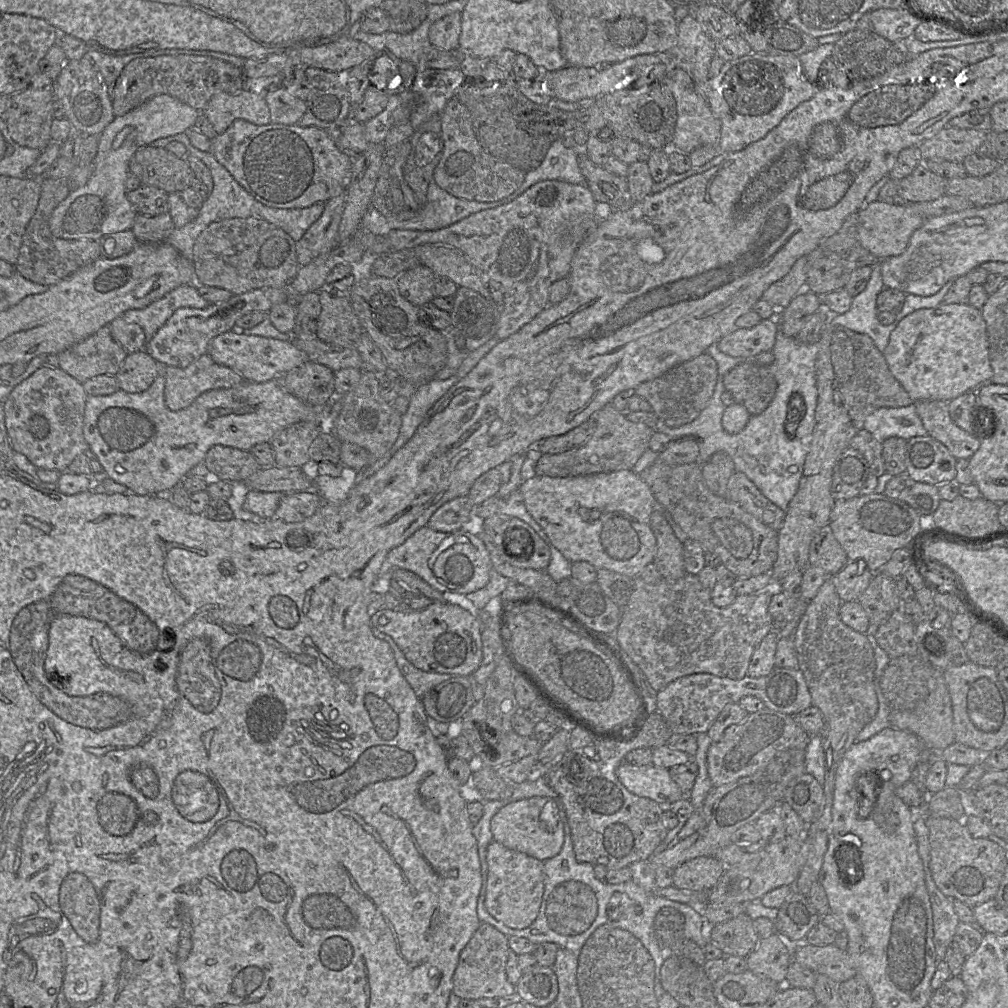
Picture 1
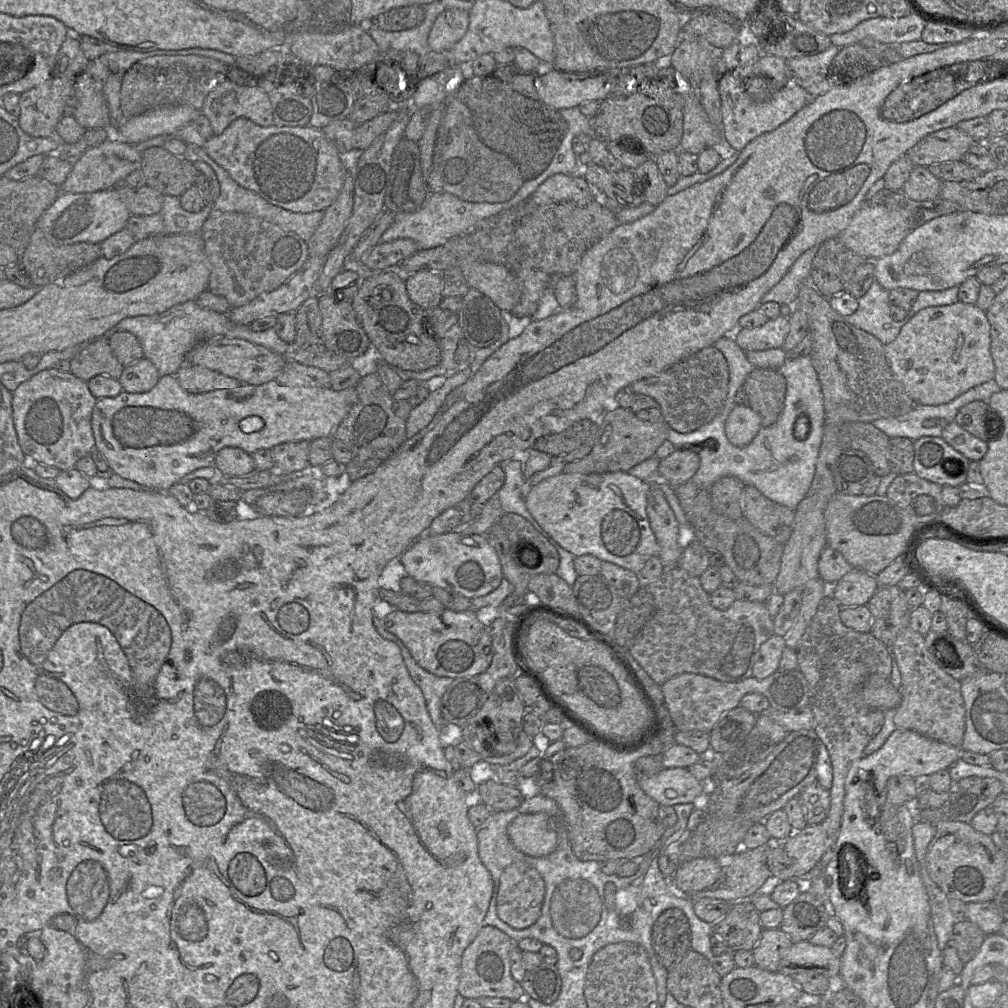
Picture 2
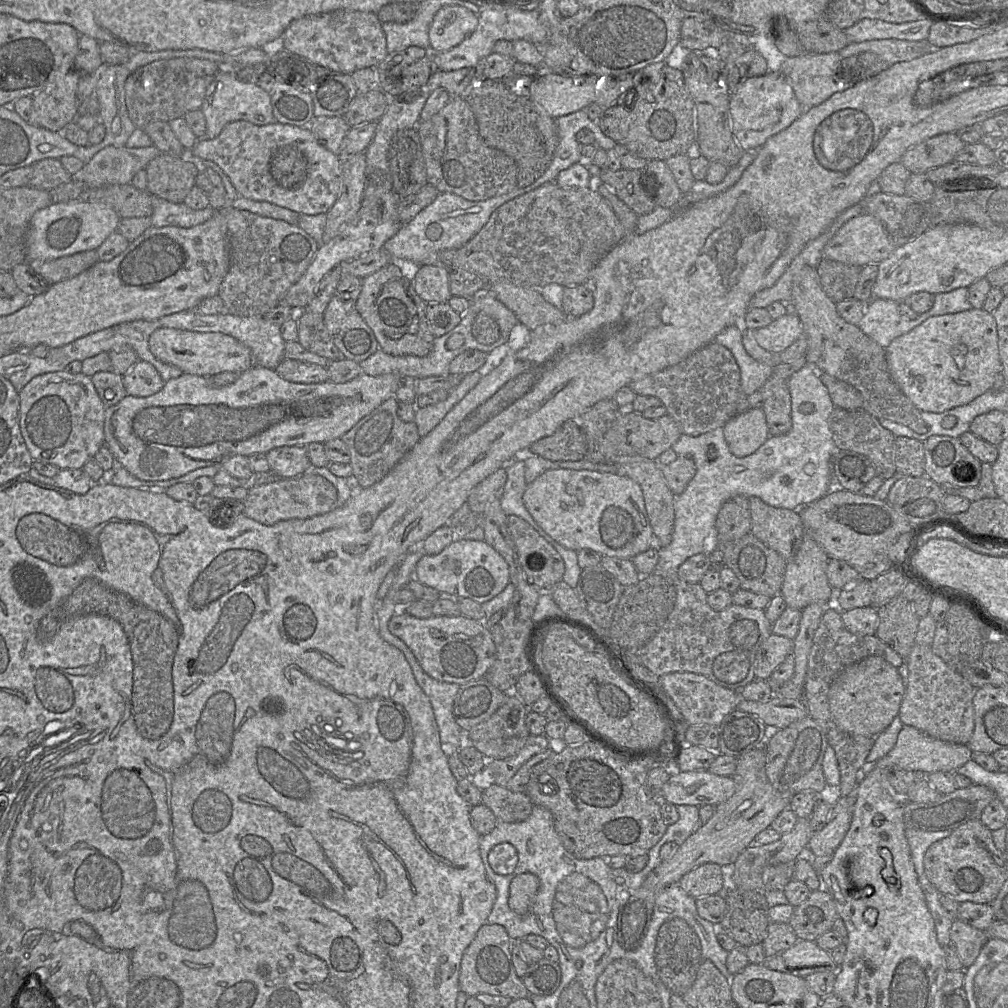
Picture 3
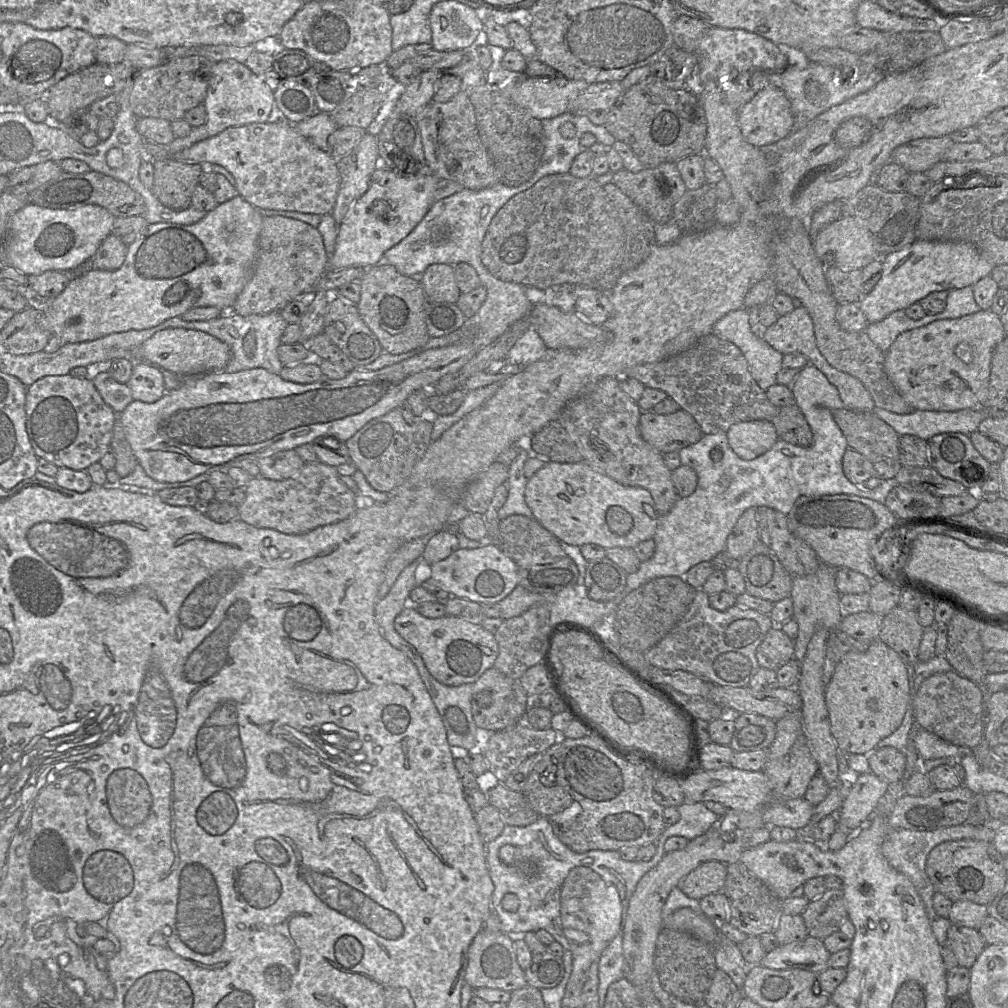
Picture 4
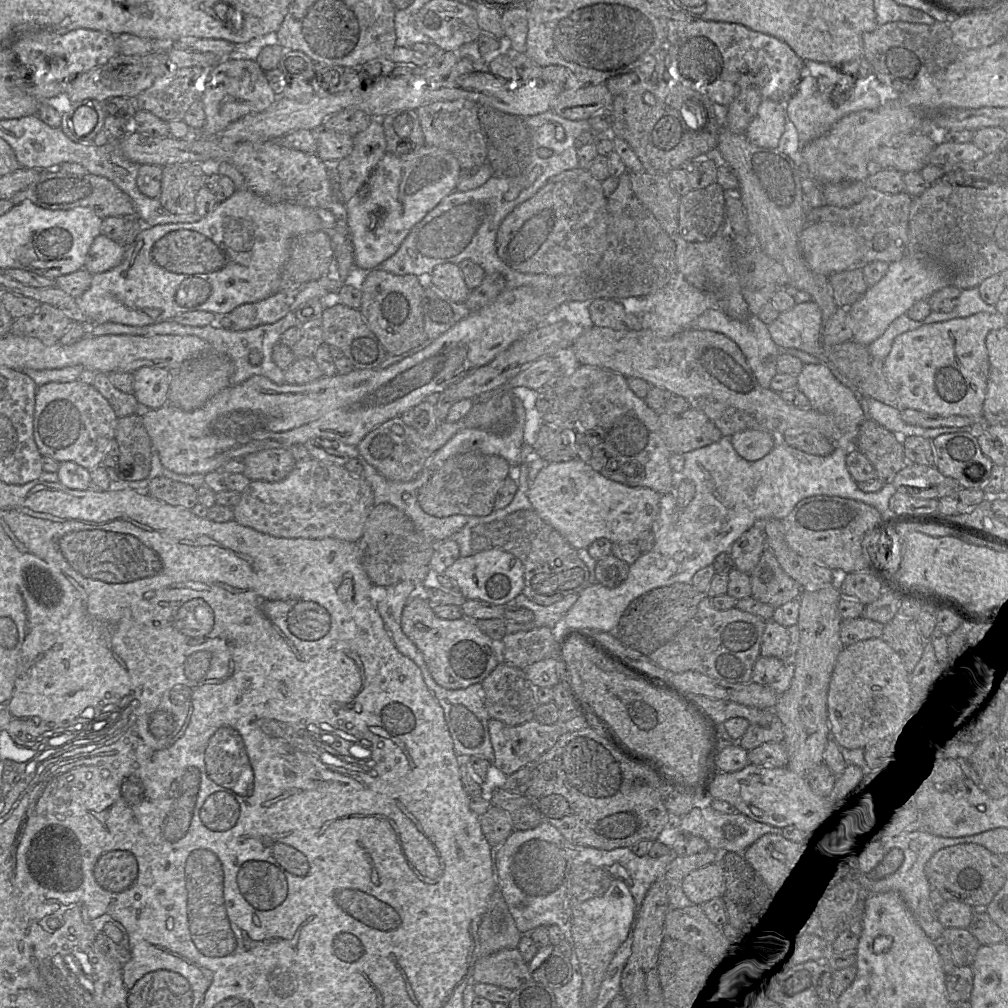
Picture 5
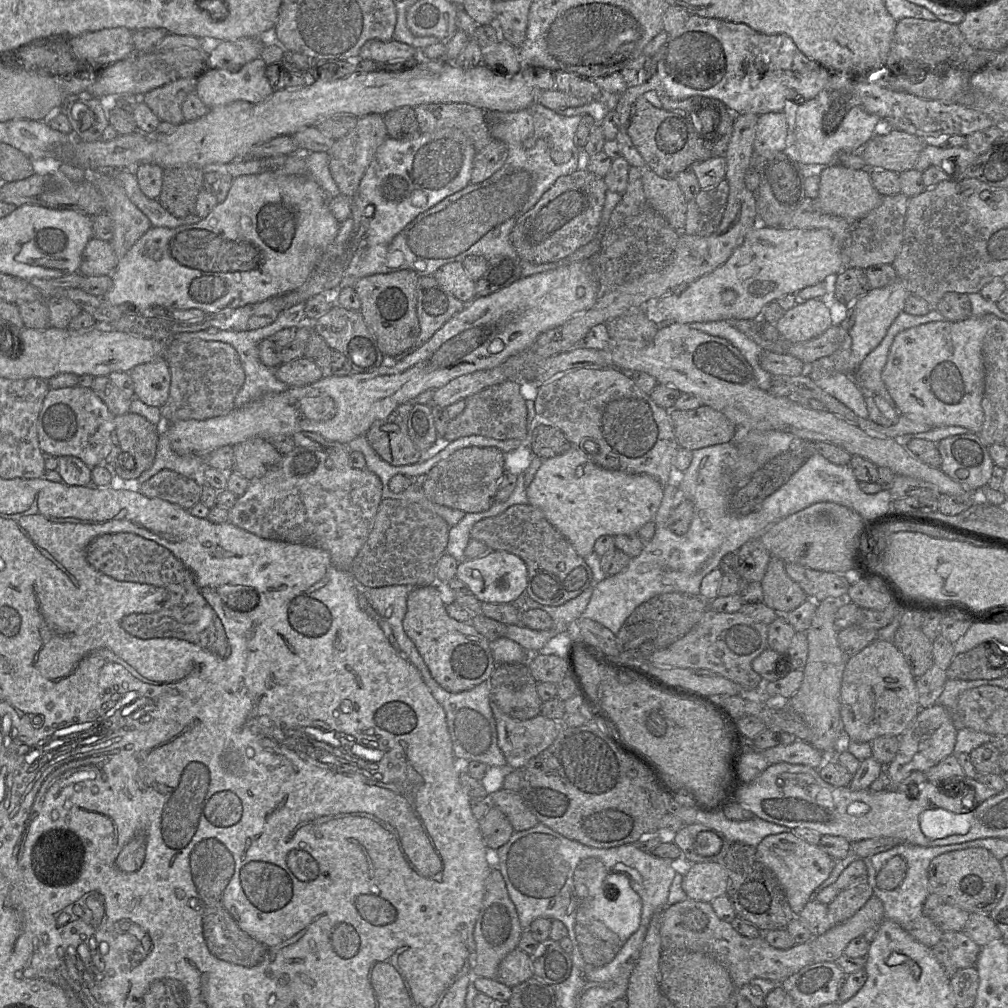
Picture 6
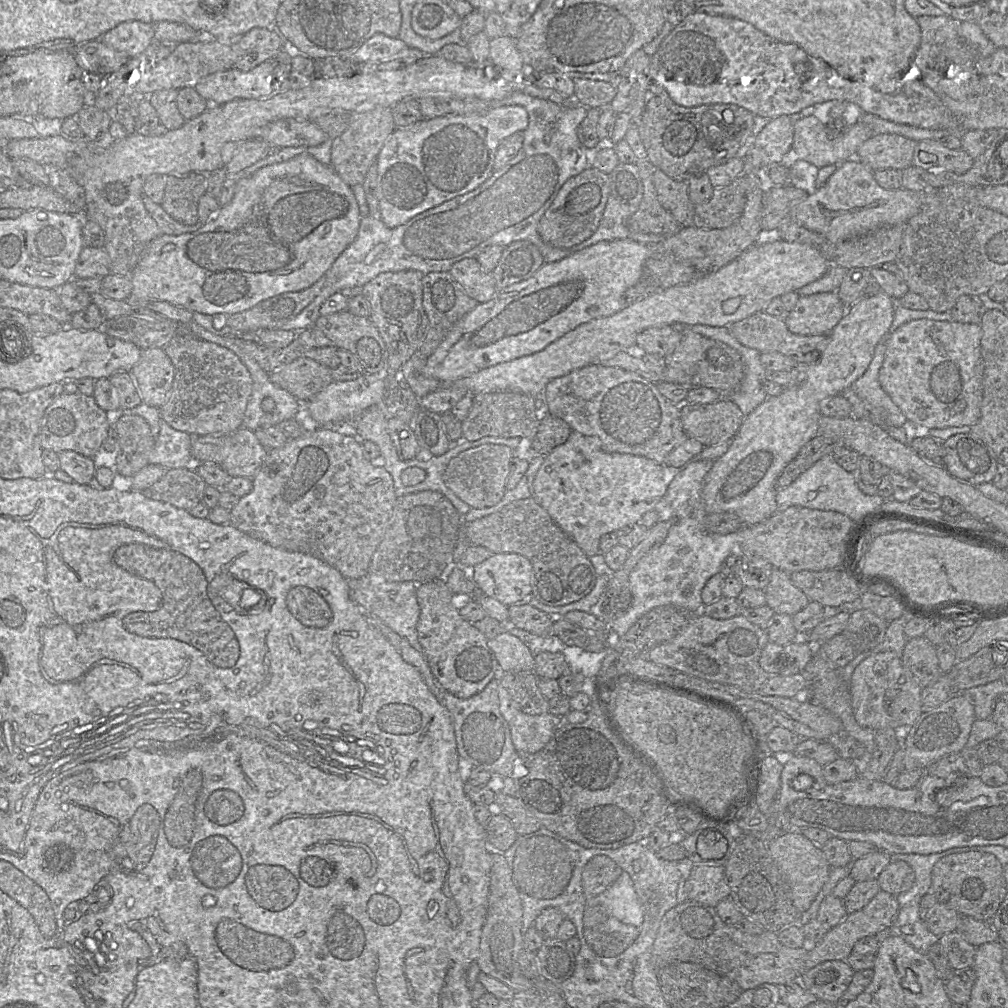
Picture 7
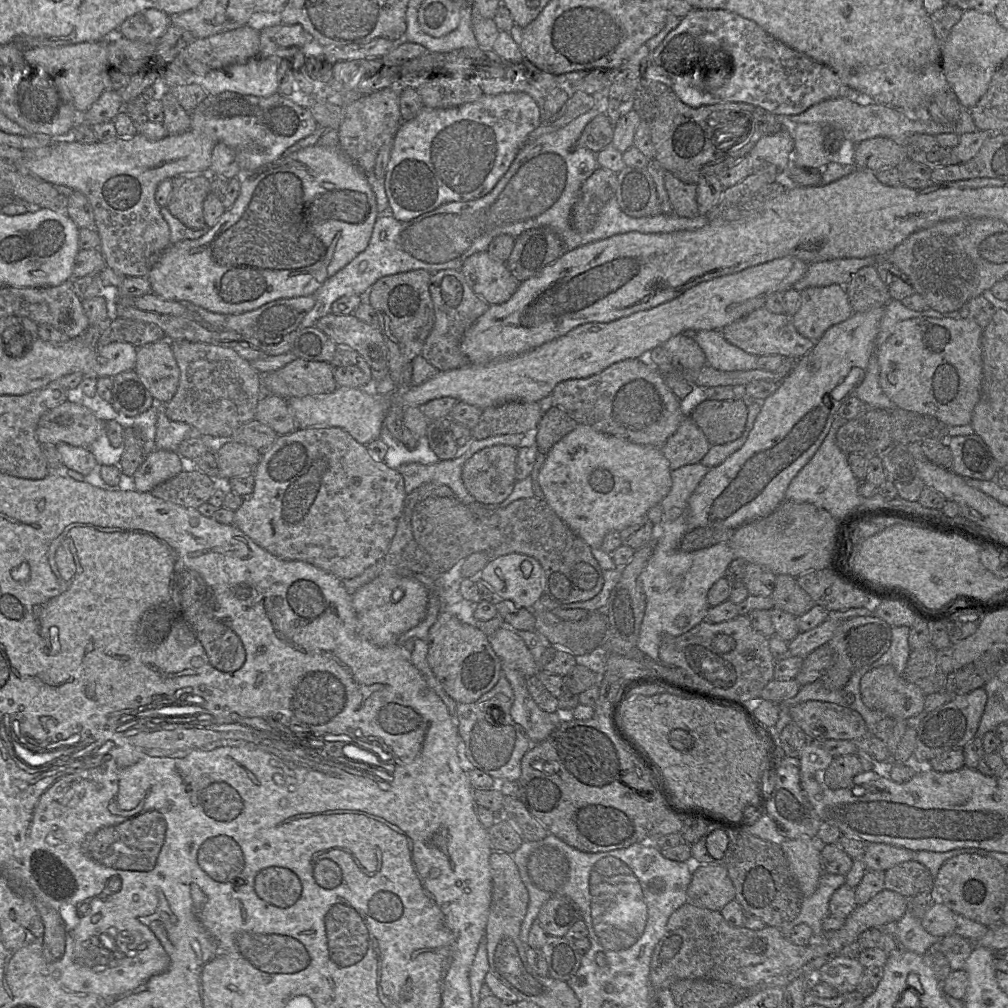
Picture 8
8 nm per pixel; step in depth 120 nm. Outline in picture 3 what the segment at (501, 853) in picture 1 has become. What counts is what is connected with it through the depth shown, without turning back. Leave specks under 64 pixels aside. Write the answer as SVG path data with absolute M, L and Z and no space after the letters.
M532 873L516 875L509 886L509 908L516 914L528 914L540 887L539 878Z

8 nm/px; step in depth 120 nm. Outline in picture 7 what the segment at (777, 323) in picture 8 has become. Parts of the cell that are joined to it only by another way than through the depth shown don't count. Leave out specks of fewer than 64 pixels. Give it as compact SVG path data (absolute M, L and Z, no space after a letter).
M764 311L757 312L729 326L731 334L744 346L758 350L760 353L779 352L793 358L799 366L807 366L815 361L826 344L828 335L798 335L792 333L784 318L772 316Z

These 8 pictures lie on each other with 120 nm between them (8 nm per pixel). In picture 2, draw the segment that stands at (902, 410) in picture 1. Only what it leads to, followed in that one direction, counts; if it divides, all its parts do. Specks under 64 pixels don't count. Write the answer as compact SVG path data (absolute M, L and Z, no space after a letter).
M989 380L983 384L975 386L960 396L956 397L952 401L946 404L940 404L936 406L914 404L914 407L908 413L898 416L877 419L872 424L885 433L889 438L902 437L909 438L912 441L929 436L929 437L941 437L942 431L946 425L955 421L955 416L959 409L972 401L988 402L989 398L996 392L1002 390L998 384L993 380Z

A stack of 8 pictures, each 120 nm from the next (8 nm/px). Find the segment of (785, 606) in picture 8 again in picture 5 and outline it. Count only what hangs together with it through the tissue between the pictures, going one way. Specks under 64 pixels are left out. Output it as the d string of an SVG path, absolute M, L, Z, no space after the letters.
M766 548L749 574L751 597L778 608L799 599L803 589L781 567L774 553Z

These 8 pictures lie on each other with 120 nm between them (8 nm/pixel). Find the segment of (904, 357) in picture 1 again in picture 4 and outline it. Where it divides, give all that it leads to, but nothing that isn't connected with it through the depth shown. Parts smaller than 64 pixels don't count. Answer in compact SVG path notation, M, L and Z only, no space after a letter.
M981 309L976 313L965 315L959 318L936 320L925 326L913 328L899 334L888 349L888 351L885 352L884 370L899 394L913 410L949 412L982 407L982 403L986 398L987 388L990 379L992 353L996 345L1001 342L1005 337L1006 333L1000 316L992 312L990 309Z

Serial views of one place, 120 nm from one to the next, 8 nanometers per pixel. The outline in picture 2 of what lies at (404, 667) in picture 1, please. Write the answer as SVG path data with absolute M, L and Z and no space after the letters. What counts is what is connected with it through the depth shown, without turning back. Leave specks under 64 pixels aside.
M374 615L373 625L384 639L394 642L399 647L411 678L423 693L431 720L440 732L440 729L446 724L441 714L441 698L454 679L435 675L419 666L403 642L388 632L384 628L382 620Z

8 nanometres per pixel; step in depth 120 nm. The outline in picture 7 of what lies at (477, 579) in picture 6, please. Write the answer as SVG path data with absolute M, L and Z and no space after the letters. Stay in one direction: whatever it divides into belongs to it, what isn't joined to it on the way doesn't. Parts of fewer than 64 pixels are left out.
M516 553L494 554L471 569L471 579L479 586L483 594L507 607L516 605L531 596L532 575L531 562Z

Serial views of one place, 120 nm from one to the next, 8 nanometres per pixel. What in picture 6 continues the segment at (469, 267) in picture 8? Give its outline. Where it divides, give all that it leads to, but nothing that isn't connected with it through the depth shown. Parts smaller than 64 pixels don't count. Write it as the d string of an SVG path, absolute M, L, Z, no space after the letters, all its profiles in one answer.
M461 262L445 264L433 276L445 290L465 304L476 298L476 282L469 278Z

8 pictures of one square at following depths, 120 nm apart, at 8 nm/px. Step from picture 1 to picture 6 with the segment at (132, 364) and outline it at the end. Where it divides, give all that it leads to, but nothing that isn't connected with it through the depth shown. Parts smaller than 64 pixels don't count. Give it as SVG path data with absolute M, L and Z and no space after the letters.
M165 357L139 364L129 372L134 383L134 398L161 408L169 396L171 375Z

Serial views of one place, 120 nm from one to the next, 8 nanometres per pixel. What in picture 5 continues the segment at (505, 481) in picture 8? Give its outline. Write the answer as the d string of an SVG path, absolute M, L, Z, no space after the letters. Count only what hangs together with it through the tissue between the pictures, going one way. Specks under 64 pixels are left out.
M478 451L457 453L433 471L417 493L420 507L429 515L447 517L453 514L485 516L494 510L494 502L505 479L511 474L511 466L497 455L485 455Z

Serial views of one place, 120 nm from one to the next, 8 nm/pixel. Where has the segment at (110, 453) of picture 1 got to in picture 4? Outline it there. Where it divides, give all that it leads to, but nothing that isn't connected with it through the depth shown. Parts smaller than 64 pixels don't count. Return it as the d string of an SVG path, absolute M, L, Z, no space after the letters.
M460 342L429 349L399 363L376 371L354 368L346 377L332 380L323 377L314 383L299 384L282 379L264 368L235 373L209 372L197 379L186 379L177 388L166 391L156 402L132 401L117 416L127 441L145 473L158 482L183 482L214 470L226 471L236 462L260 459L283 450L293 450L316 438L332 436L346 442L369 421L398 408L416 390L426 390L446 374L460 370L482 347Z

